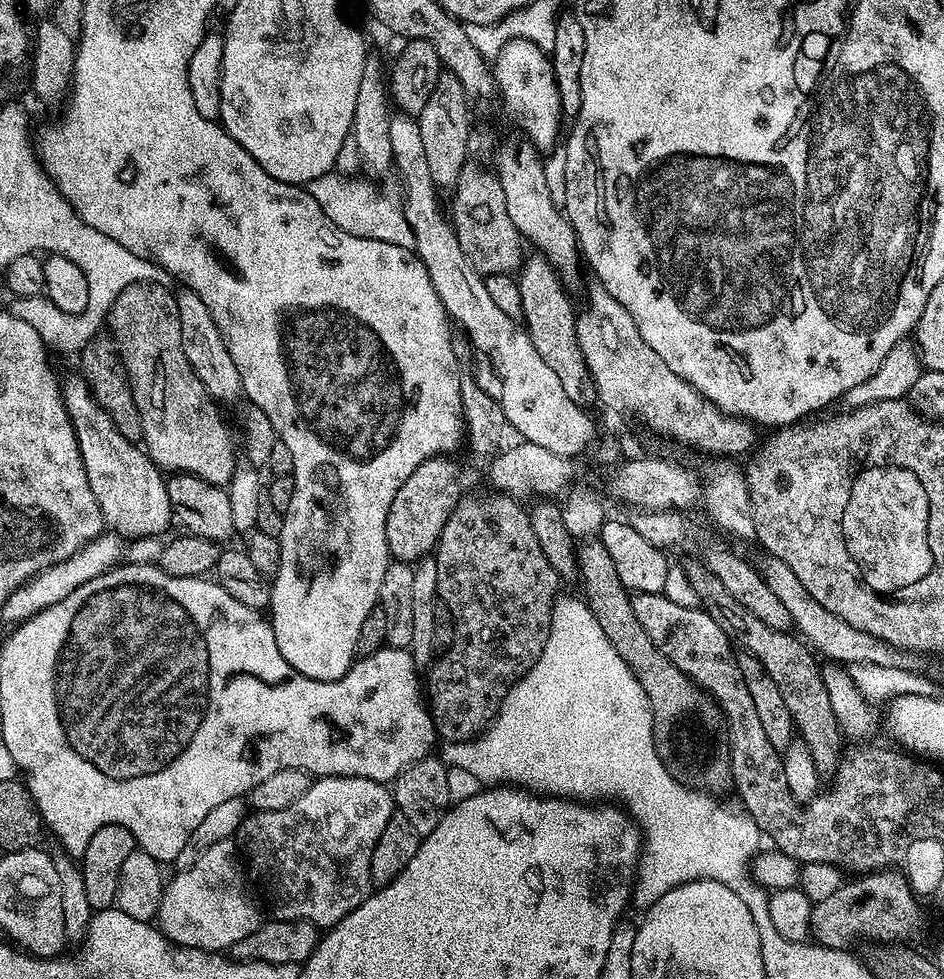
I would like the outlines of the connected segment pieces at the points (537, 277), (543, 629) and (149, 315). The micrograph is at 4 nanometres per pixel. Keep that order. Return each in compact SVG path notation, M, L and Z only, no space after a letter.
M539 254L525 255L524 262L520 265L518 281L522 296L522 324L530 342L534 342L534 350L538 350L538 354L542 354L542 359L550 365L550 370L554 370L554 375L558 377L558 382L562 382L562 390L566 390L570 402L581 406L595 405L598 400L596 387L578 346L578 308L577 305L572 305L572 300L564 289L567 288L565 281L560 279L553 264Z
M487 490L480 492L477 496L461 495L460 500L454 506L450 518L440 535L440 542L435 549L436 565L438 566L438 597L443 604L448 607L450 614L454 614L454 642L451 648L443 653L444 656L433 663L426 676L426 700L430 705L432 713L432 725L436 728L436 735L441 741L447 743L464 742L479 736L487 729L488 725L496 719L500 712L500 707L504 705L504 699L509 688L525 676L530 669L538 662L542 650L546 646L546 638L550 634L552 625L552 606L561 595L562 581L554 567L550 566L550 561L542 552L542 547L538 544L537 535L534 534L534 526L531 525L529 509L523 508L521 501L514 496L507 496L505 492Z
M160 284L128 285L112 304L110 326L111 322L111 335L119 347L124 373L128 375L134 402L142 414L144 451L156 467L165 473L185 472L211 484L227 486L238 467L236 444L232 441L232 432L228 429L227 422L220 417L221 409L206 390L206 386L202 386L198 374L194 374L182 350L182 322L178 322L175 295Z

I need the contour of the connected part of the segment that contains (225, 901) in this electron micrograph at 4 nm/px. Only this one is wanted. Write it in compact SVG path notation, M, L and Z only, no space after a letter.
M235 839L223 840L218 842L218 846L210 846L210 850L206 850L206 854L194 862L194 866L175 874L177 876L173 880L171 877L165 883L158 917L160 931L172 943L182 948L223 953L258 930L262 915L255 898L248 893L248 884L244 881L246 872Z

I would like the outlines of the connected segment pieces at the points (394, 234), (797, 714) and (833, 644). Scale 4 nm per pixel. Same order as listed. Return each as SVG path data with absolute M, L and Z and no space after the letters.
M333 170L322 174L322 178L314 178L308 185L308 193L322 206L322 214L334 222L346 234L354 234L358 238L370 238L378 242L390 242L394 246L415 249L414 230L406 220L404 202L399 195L392 192L379 192L371 179L358 180L351 175L341 175Z
M699 559L689 560L692 561L687 561L683 567L690 578L690 586L694 586L698 593L699 607L708 612L710 618L718 622L718 626L722 626L733 645L740 647L741 644L743 651L753 656L762 665L764 672L770 674L770 682L778 686L782 702L786 702L786 710L790 710L796 731L811 754L819 777L824 780L833 779L842 755L842 733L840 724L834 718L834 710L830 710L830 694L826 694L821 667L816 666L817 657L799 635L791 631L779 632L766 626L766 622L761 622L759 618L754 618L754 614L750 614L742 602L734 602L726 586L722 586L722 582L718 582L718 578L714 578L714 574L710 574L710 570L706 570Z
M765 555L763 559L765 569L763 568L762 575L766 586L770 586L770 590L774 590L775 596L781 600L782 606L786 606L786 610L790 610L790 618L795 631L821 657L824 655L828 662L835 662L840 666L873 664L906 672L916 672L919 669L921 657L917 653L907 652L904 648L896 648L893 644L888 644L874 634L866 634L866 630L858 630L854 626L850 626L850 622L842 622L842 618L838 618L838 614L830 614L830 610L826 610L818 602L814 602L814 598L810 598L810 594L802 586L802 582L798 582L794 570L790 570L790 566L786 566L786 562L782 562L777 556L770 555Z

